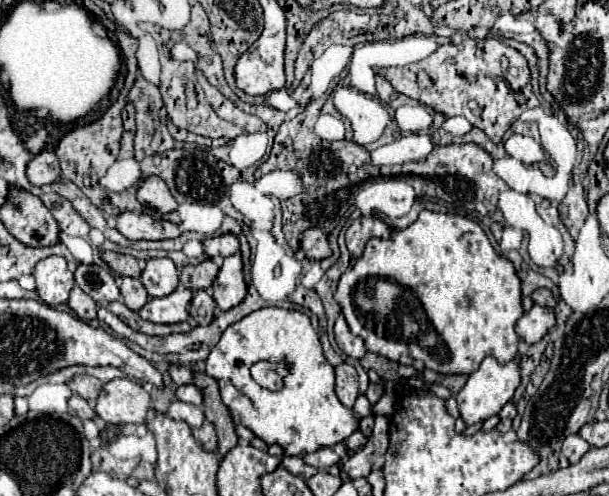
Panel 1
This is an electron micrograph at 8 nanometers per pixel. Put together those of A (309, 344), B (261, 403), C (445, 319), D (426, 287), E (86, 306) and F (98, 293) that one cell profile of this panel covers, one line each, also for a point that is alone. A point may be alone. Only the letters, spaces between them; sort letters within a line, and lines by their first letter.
A B
C D
E
F

